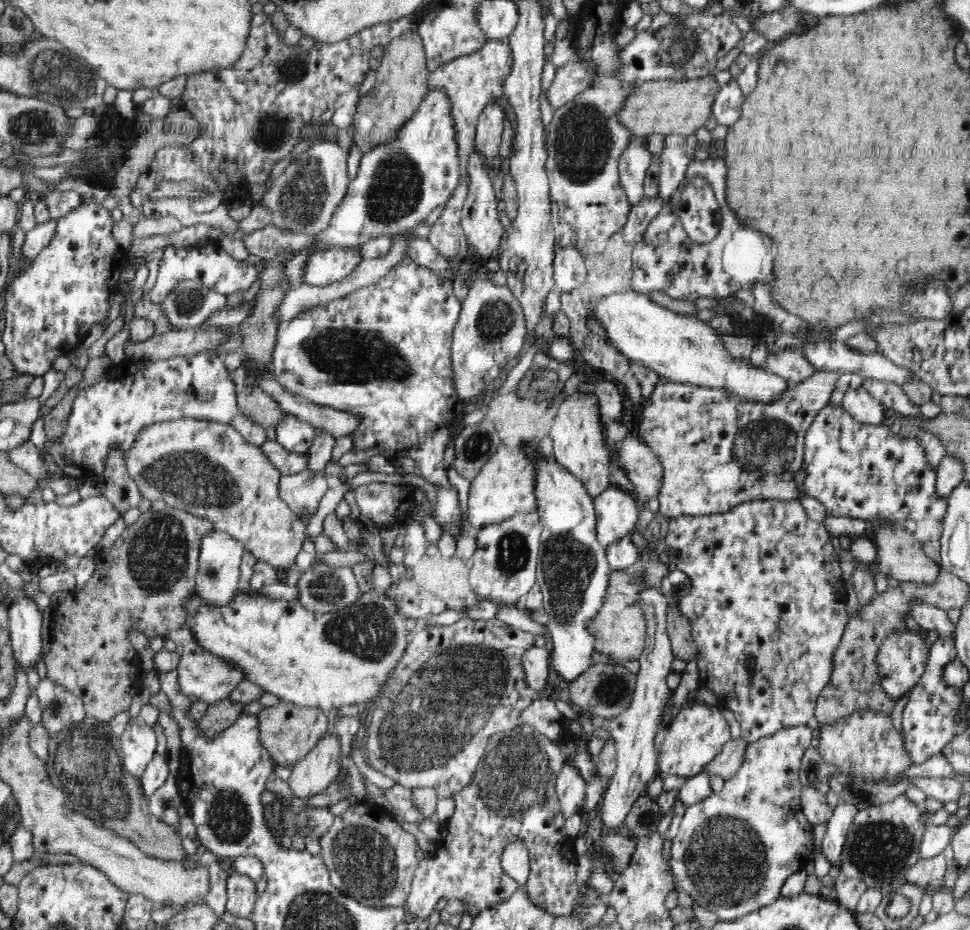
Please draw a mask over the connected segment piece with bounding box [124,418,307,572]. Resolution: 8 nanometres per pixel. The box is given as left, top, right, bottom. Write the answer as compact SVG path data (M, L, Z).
M184 418L144 426L124 459L126 473L137 485L142 500L151 504L164 501L166 507L184 509L196 517L208 519L214 530L229 532L257 562L268 564L279 572L287 572L295 564L307 523L279 498L280 472L260 448L246 442L228 423Z

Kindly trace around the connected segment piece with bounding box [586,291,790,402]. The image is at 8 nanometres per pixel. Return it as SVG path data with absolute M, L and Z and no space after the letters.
M620 292L599 299L587 309L590 309L588 317L595 317L602 325L612 348L629 360L639 361L664 379L726 389L738 397L756 402L775 401L790 388L790 383L779 374L755 367L746 359L733 358L722 345L718 333L704 321L674 313L652 301L649 294Z

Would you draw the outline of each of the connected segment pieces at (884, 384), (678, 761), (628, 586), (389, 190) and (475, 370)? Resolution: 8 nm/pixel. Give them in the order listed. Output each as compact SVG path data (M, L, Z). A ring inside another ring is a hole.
M869 378L863 382L862 387L866 388L885 408L909 416L910 419L914 419L921 412L921 408L910 402L901 385L895 382Z
M708 705L689 707L685 706L678 712L659 747L657 768L664 774L680 774L686 778L696 776L716 754L722 752L724 744L731 740L728 723L720 710Z
M638 558L634 565L627 569L611 569L608 574L607 594L604 596L603 605L590 622L590 633L595 635L595 651L610 656L614 660L628 661L639 660L645 648L647 636L647 620L644 611L639 605L642 588L661 590L662 579L668 575L670 568L662 562L649 558Z
M442 89L426 90L420 108L397 131L393 142L361 156L357 177L349 181L343 201L328 226L312 235L312 246L291 252L283 269L287 288L302 282L305 266L313 254L332 247L359 247L382 235L399 236L419 225L434 208L450 198L459 185L464 166L459 161L450 99Z
M486 276L469 288L452 334L451 361L457 396L466 402L481 394L492 384L502 370L508 369L524 344L526 319L520 303L507 287L501 286Z

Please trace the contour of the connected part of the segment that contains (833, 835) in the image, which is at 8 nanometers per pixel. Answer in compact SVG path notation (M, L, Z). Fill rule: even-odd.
M837 802L833 806L833 813L827 822L826 831L821 841L821 851L831 864L840 865L840 854L858 812L852 802Z

